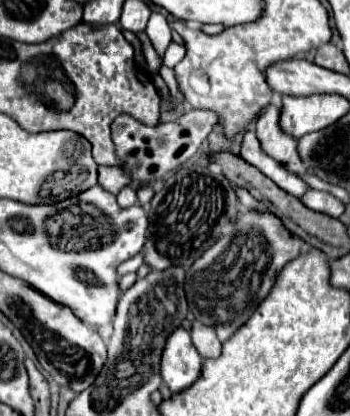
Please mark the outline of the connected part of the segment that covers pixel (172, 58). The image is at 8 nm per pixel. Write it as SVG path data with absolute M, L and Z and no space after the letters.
M171 42L164 54L163 65L168 68L174 68L174 66L176 66L176 64L178 64L178 62L184 58L184 54L186 54L184 46Z

